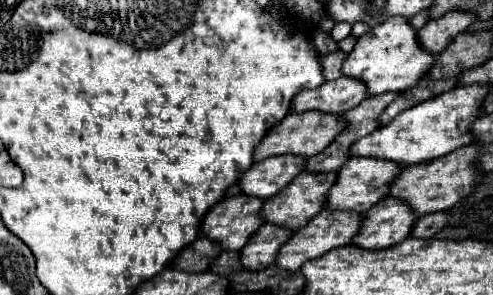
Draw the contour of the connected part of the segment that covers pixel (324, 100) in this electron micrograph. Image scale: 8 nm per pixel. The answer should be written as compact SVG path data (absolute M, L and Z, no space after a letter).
M341 76L337 80L321 84L319 88L299 92L291 102L291 112L319 110L325 114L341 114L345 110L351 110L359 102L363 102L365 96L369 98L365 84Z

